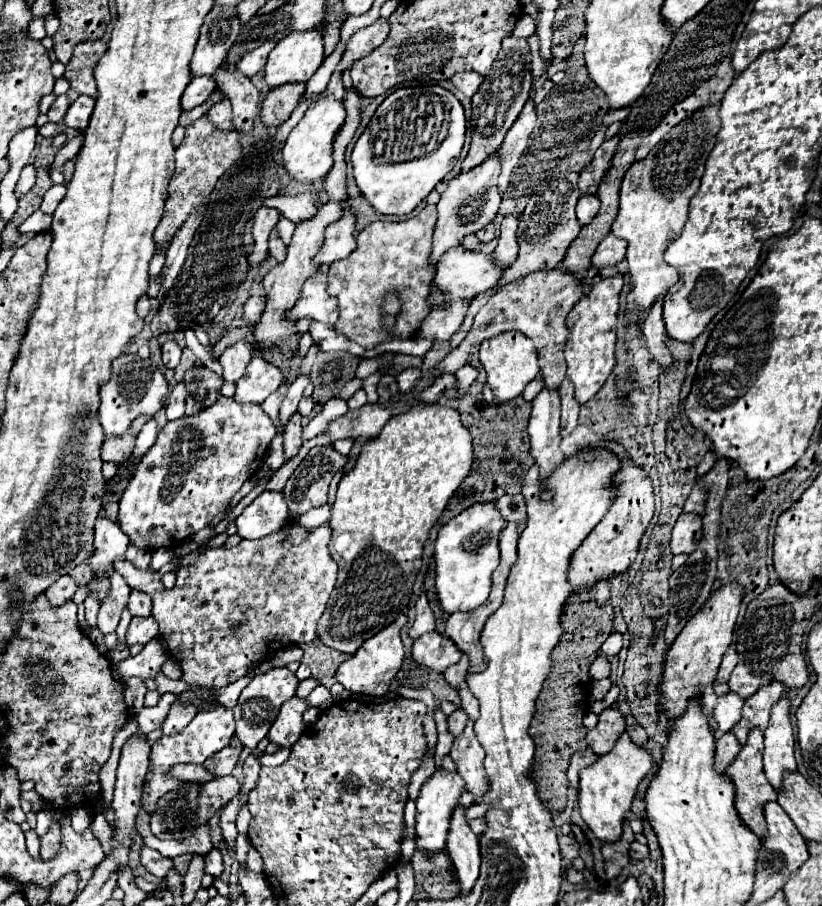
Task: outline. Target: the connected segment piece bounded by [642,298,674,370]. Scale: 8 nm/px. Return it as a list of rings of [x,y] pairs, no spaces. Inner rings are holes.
[[[658,298],[654,302],[654,308],[650,308],[646,320],[642,322],[642,334],[646,338],[648,350],[654,356],[654,360],[658,364],[662,364],[666,370],[674,368],[672,356],[664,344],[666,338],[666,328],[664,328],[664,320],[662,320],[662,298]]]

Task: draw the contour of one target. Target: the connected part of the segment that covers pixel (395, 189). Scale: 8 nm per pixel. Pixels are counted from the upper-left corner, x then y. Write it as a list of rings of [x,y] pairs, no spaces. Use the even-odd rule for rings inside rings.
[[[442,86],[398,88],[376,110],[352,152],[354,178],[366,200],[388,216],[408,216],[454,168],[466,136],[464,108]]]

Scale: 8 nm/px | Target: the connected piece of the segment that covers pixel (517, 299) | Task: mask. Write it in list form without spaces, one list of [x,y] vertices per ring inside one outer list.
[[[562,268],[552,270],[540,270],[532,272],[524,278],[518,278],[514,282],[504,284],[476,314],[472,330],[466,334],[462,344],[454,348],[440,364],[436,374],[440,372],[456,372],[466,364],[466,358],[486,340],[500,332],[518,330],[534,340],[538,348],[538,360],[540,360],[540,374],[544,378],[544,384],[548,388],[558,388],[566,376],[566,360],[564,360],[564,346],[568,338],[566,328],[566,316],[574,308],[574,304],[586,294],[584,280],[578,280],[572,272],[566,272]]]

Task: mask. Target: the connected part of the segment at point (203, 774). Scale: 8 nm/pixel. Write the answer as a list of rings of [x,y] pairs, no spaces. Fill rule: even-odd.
[[[174,766],[174,776],[182,778],[182,780],[190,780],[190,782],[198,782],[198,784],[206,784],[208,780],[212,780],[214,776],[204,768],[204,766]]]

